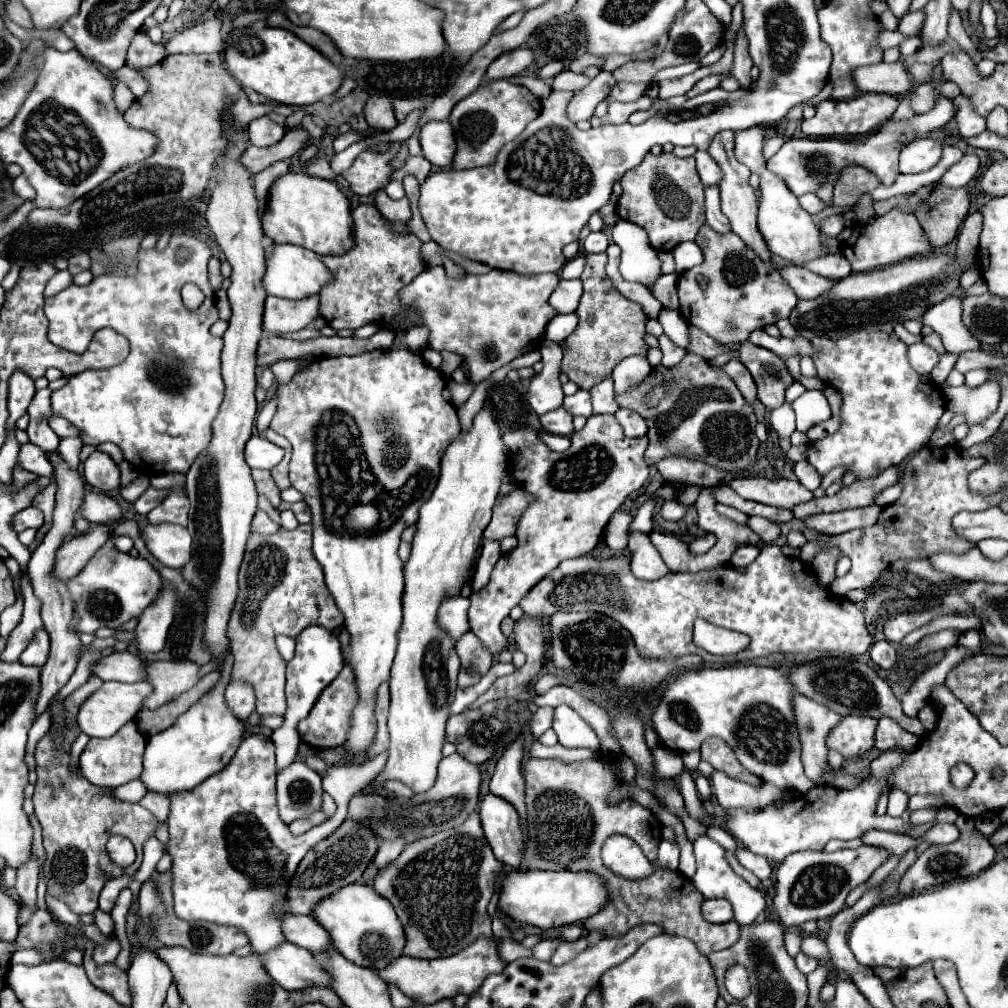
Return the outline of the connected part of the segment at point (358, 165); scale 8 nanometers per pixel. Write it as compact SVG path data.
M394 142L386 152L362 152L356 156L350 168L342 172L342 176L352 184L350 190L368 196L376 190L382 190L388 186L390 176L394 174L392 158L398 154L400 144Z

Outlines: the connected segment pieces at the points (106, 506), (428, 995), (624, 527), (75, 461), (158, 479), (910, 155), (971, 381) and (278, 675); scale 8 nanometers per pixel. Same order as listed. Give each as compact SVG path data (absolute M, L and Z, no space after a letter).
M86 492L84 504L80 506L80 516L90 524L116 524L122 520L120 504L106 496L104 492Z
M480 936L466 950L448 958L420 960L420 958L400 956L394 964L378 972L378 976L382 976L382 980L386 982L396 984L416 1004L434 1004L442 998L454 998L456 994L472 994L476 988L482 986L486 976L500 974L504 968L506 968L506 962L498 956L498 940Z
M616 512L610 518L606 532L604 532L604 540L614 552L626 550L626 538L628 538L630 522L632 522L632 514L628 514L628 512Z
M68 437L61 439L58 451L68 462L71 468L78 468L81 461L79 458L83 442L79 437Z
M162 474L162 476L152 476L150 484L154 488L170 488L174 484L184 484L186 476L184 474Z
M920 138L910 142L900 152L900 172L902 174L918 174L926 172L940 162L942 144L934 138Z
M972 370L966 374L966 386L980 386L988 380L990 372L988 370Z
M300 524L296 530L278 530L272 536L250 536L246 554L240 566L238 574L238 598L228 622L228 640L230 650L234 654L234 670L232 680L246 680L254 684L256 690L256 710L260 716L264 714L276 714L284 716L286 712L286 696L284 696L284 684L286 684L286 662L282 660L278 648L276 648L276 636L284 634L290 638L296 638L306 626L322 626L326 630L334 630L344 624L344 616L338 610L334 598L328 594L328 588L324 584L324 572L318 560L312 554L312 526Z

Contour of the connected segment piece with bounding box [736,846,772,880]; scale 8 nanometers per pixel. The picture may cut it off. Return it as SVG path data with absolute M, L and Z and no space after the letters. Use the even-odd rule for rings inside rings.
M738 846L736 858L738 858L738 862L740 862L744 868L748 868L748 870L750 870L752 874L756 874L760 880L768 878L770 872L772 872L772 868L770 868L770 864L768 864L766 858L752 854L752 852L750 852L748 848L744 848L744 846Z

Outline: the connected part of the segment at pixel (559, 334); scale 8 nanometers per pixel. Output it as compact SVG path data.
M558 314L546 328L546 340L554 340L554 342L562 342L566 336L570 336L574 332L574 328L578 326L578 316L576 314Z

